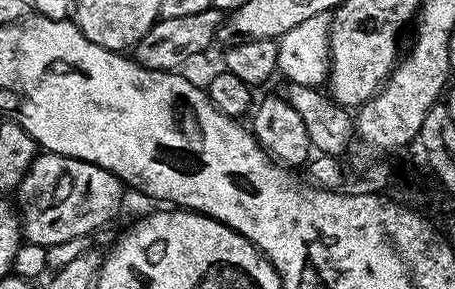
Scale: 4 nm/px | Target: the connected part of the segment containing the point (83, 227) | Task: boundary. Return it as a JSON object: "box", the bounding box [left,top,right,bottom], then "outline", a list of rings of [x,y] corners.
{"box":[16,152,123,248],"outline":[[[49,152],[39,153],[16,191],[25,241],[45,248],[93,235],[93,230],[100,229],[121,208],[122,190],[123,182],[96,164]]]}

